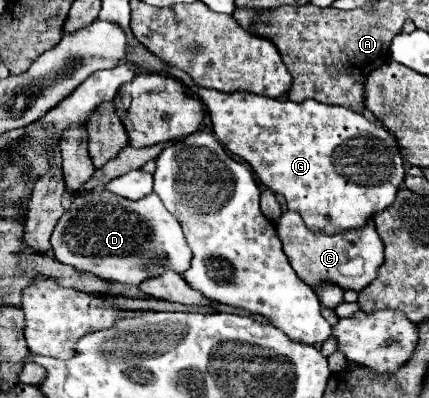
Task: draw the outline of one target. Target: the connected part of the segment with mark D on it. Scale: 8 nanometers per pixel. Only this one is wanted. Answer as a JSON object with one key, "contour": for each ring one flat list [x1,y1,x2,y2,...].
{"contour":[[131,170,121,178,111,180,101,192,75,196,71,208,57,222,51,238,55,258,77,270,125,284,139,284,145,278,169,270,183,274,191,266,193,252,185,240,181,224,163,206,161,198,151,192,153,176,141,170]]}

